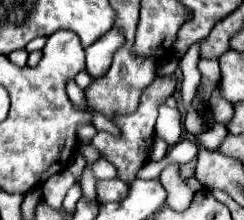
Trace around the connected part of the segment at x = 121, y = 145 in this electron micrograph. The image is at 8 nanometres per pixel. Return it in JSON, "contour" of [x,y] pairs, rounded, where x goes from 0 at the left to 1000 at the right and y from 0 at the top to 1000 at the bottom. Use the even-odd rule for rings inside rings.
{"contour":[[[643,345],[578,427],[578,464],[561,509],[529,518],[529,527],[480,527],[463,555],[496,582],[496,618],[463,618],[447,600],[406,600],[381,627],[381,664],[422,700],[430,727],[463,736],[488,773],[488,809],[512,827],[537,827],[553,809],[553,782],[611,727],[611,691],[619,691],[619,655],[627,655],[627,618],[635,618],[635,545],[643,545],[643,500],[660,473],[676,473],[676,455],[693,436],[709,436],[725,418],[725,355],[717,345]]]}

